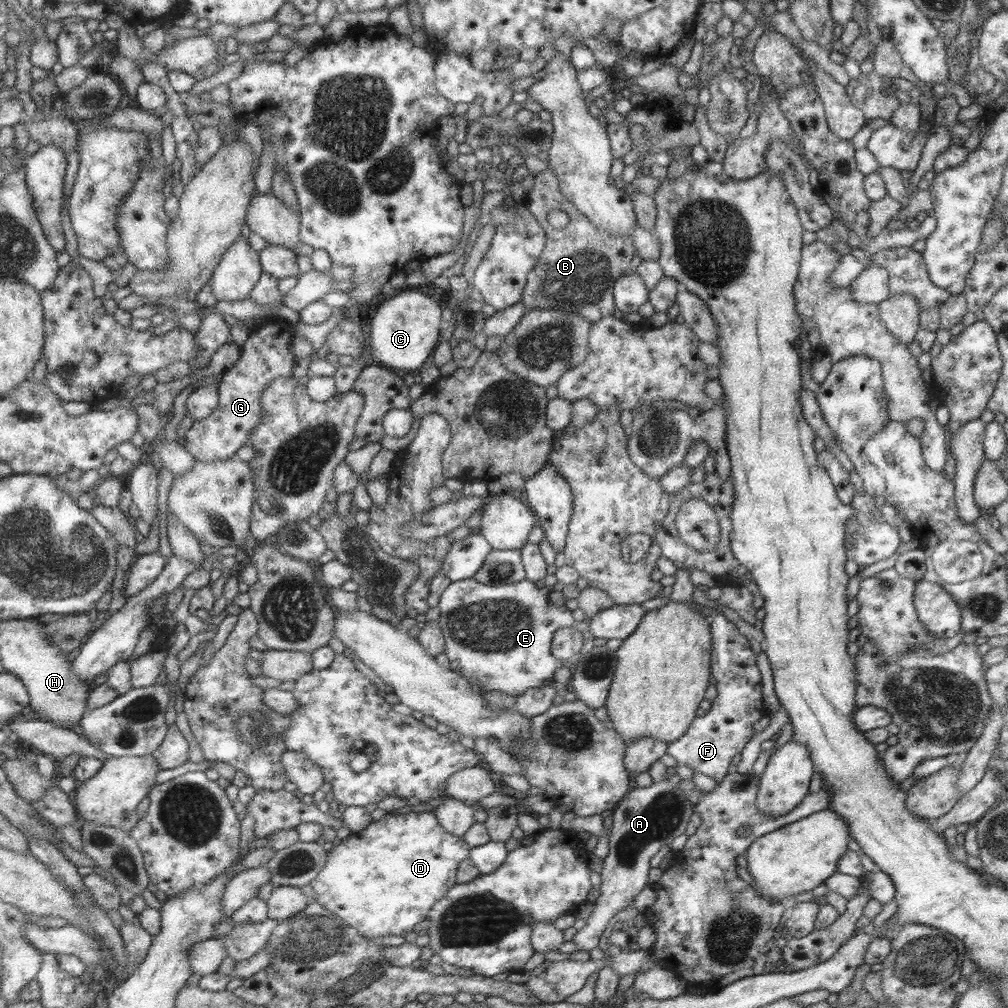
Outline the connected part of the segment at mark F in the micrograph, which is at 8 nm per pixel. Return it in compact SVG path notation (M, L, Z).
M713 614L709 623L712 636L710 676L716 680L717 696L710 703L709 710L705 711L703 716L696 716L676 741L667 743L666 753L672 756L677 764L683 764L693 771L701 772L716 783L727 776L727 766L731 764L731 758L737 752L741 752L745 743L754 734L753 725L767 712L762 700L761 675L759 675L759 670L755 665L756 652L752 651L749 641L724 615Z

